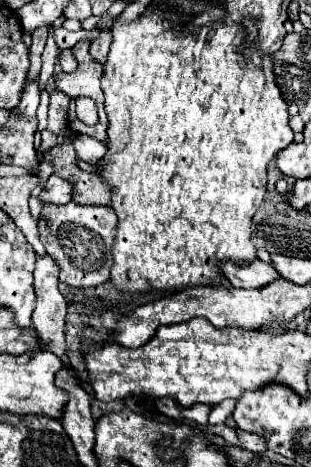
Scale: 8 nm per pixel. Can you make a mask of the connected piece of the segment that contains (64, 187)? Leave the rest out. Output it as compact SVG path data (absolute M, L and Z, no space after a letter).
M52 174L40 192L40 200L42 204L68 204L72 200L72 182Z

